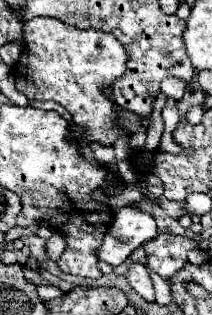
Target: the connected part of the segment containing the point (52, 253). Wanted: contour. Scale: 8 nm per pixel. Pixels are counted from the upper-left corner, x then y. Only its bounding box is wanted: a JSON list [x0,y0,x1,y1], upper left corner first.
[46,231,67,262]

